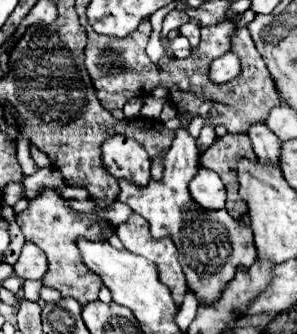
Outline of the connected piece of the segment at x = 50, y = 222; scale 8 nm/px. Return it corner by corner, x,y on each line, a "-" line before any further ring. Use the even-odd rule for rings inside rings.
43,190
37,198
29,202
29,208
17,216
17,224
25,240
37,244
47,254
49,270
47,270
47,276
43,278
45,286
59,290
63,296
75,298
81,306
97,300
103,280
83,264
81,252
77,248
79,238
87,238
95,242
105,240
105,228
97,220
81,216
77,210
69,208
67,200
55,190

